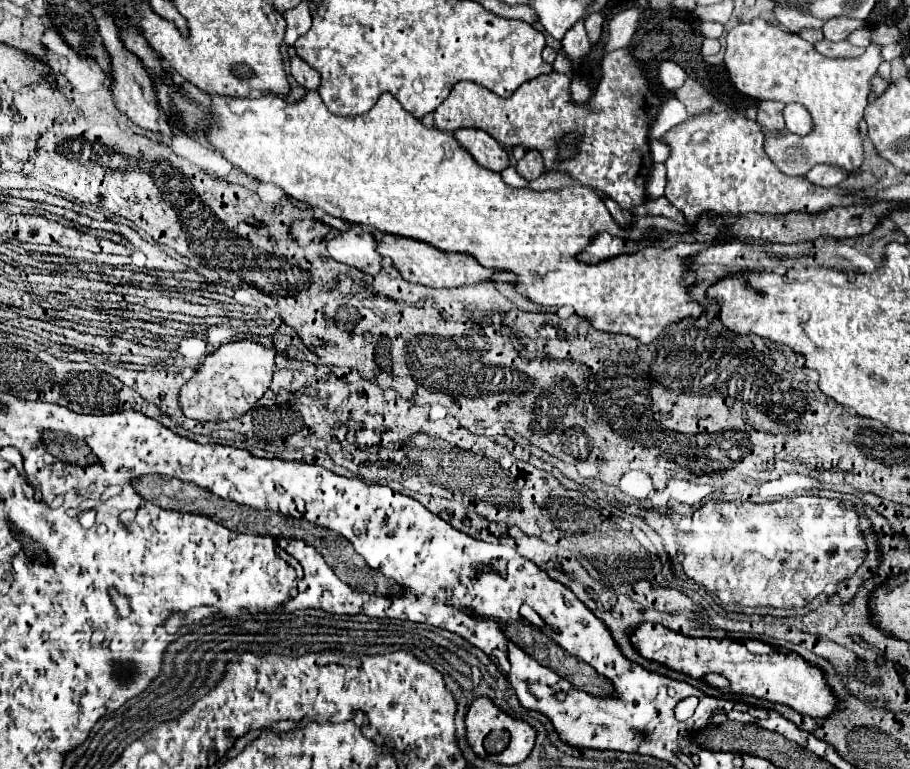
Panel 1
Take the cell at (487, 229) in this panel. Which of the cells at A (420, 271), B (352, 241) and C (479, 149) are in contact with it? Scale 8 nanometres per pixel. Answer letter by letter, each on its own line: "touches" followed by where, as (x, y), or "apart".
A: touches (438, 248)
B: touches (365, 226)
C: touches (471, 155)

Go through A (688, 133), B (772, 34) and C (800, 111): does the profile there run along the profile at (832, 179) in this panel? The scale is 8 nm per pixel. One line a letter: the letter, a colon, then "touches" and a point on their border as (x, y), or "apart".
A: touches (819, 185)
B: touches (828, 164)
C: apart

